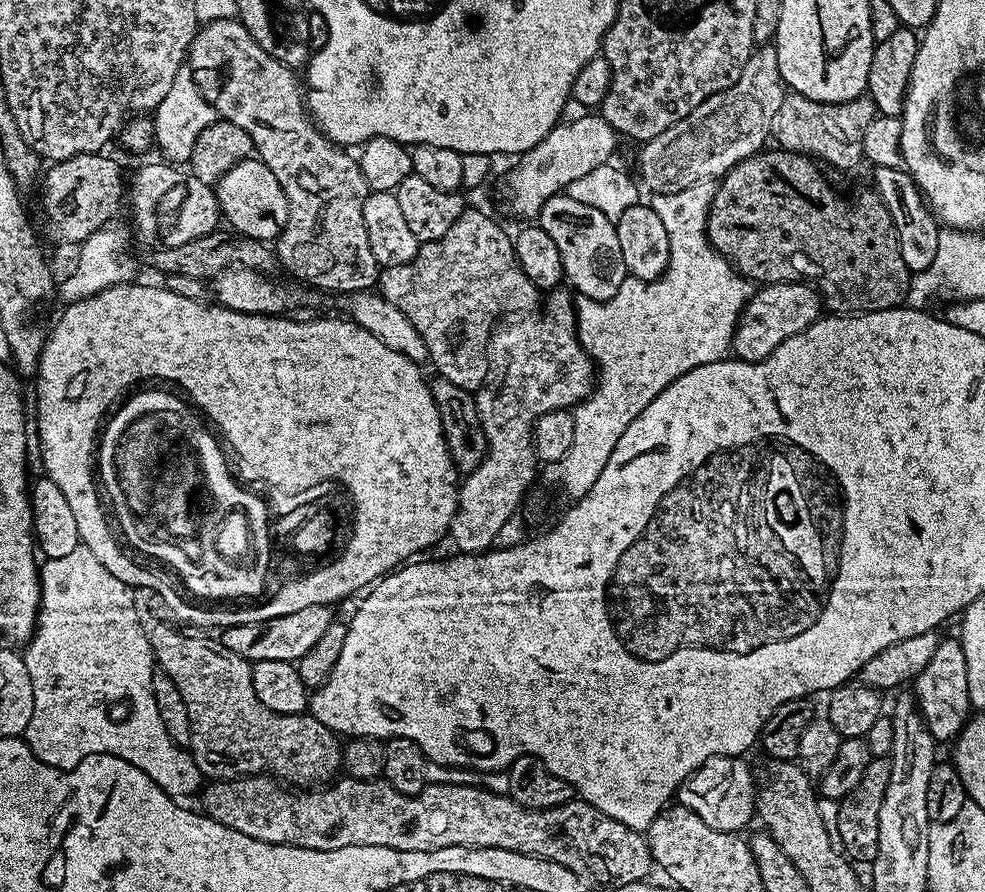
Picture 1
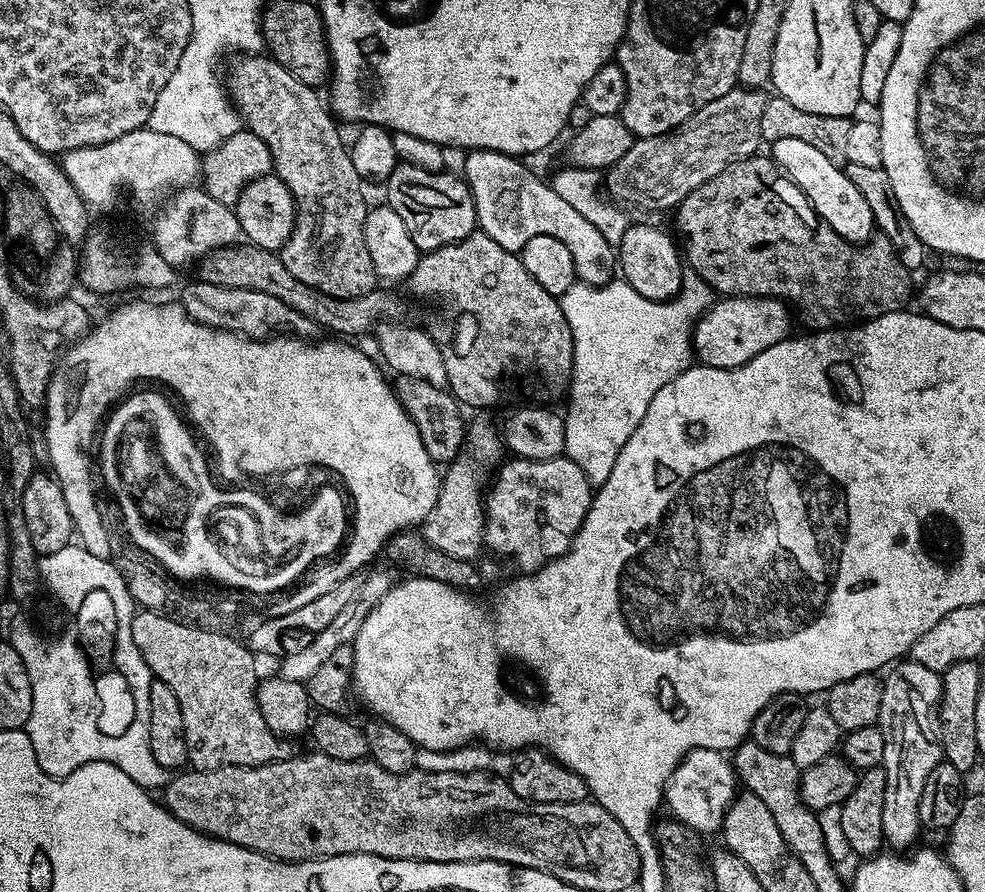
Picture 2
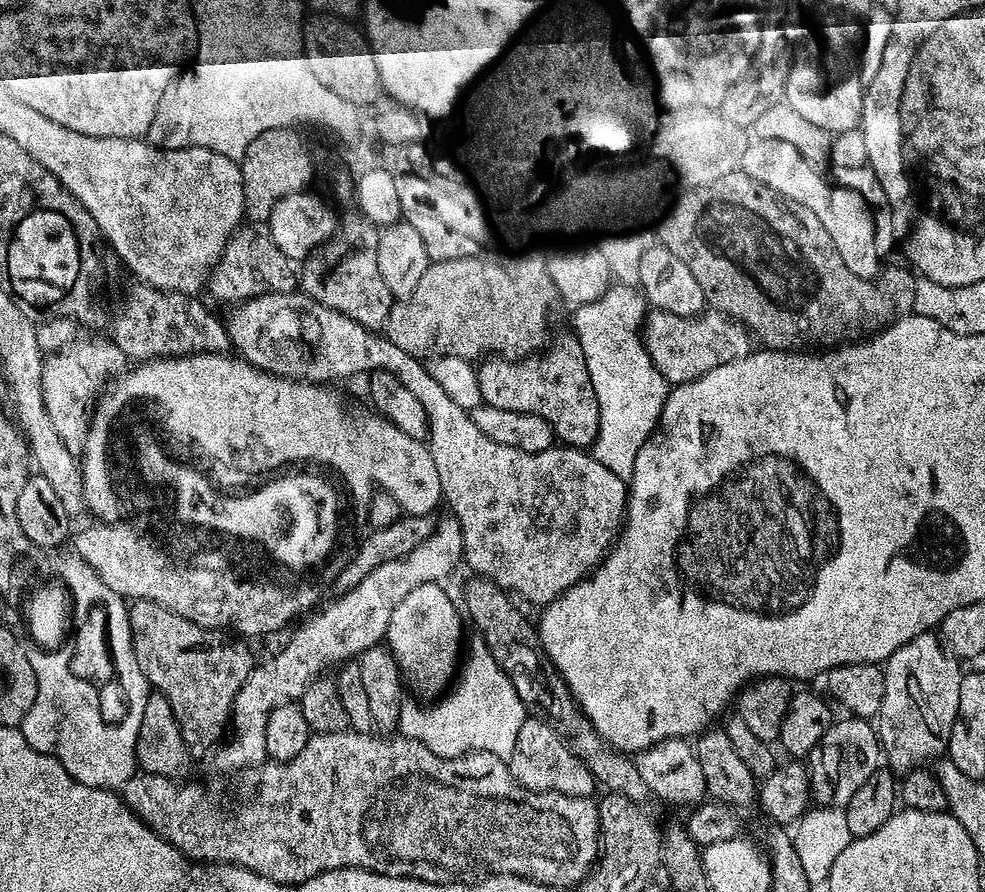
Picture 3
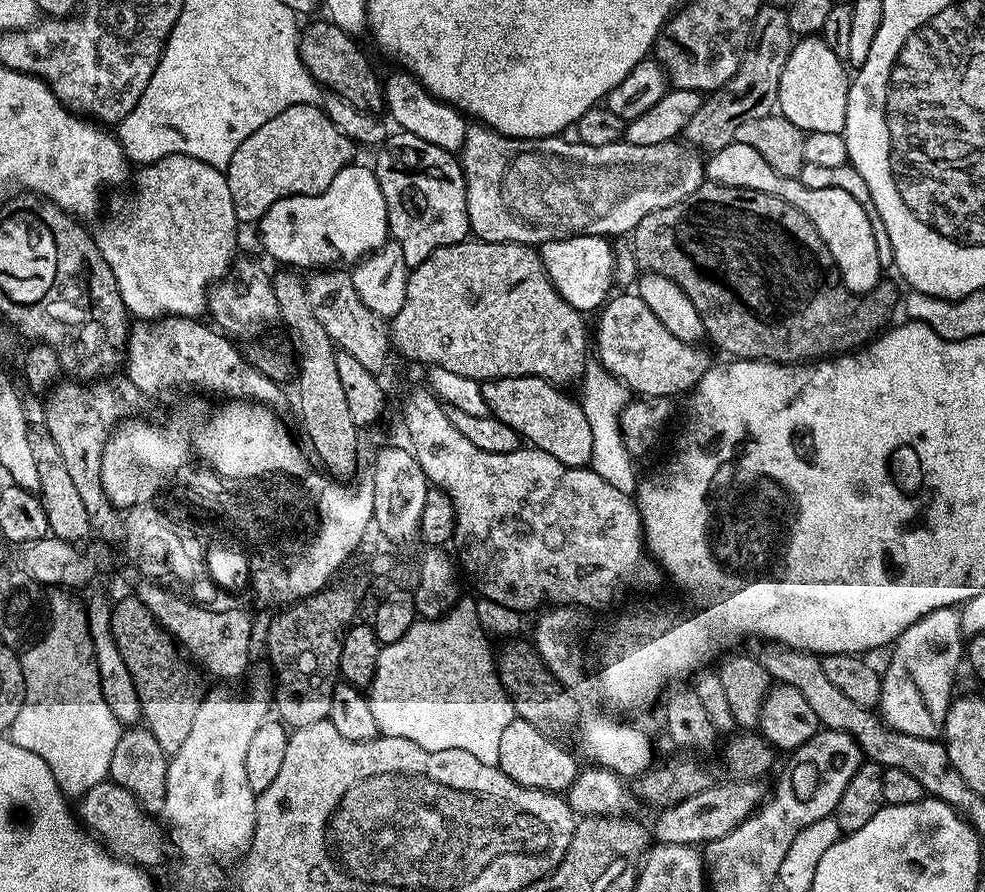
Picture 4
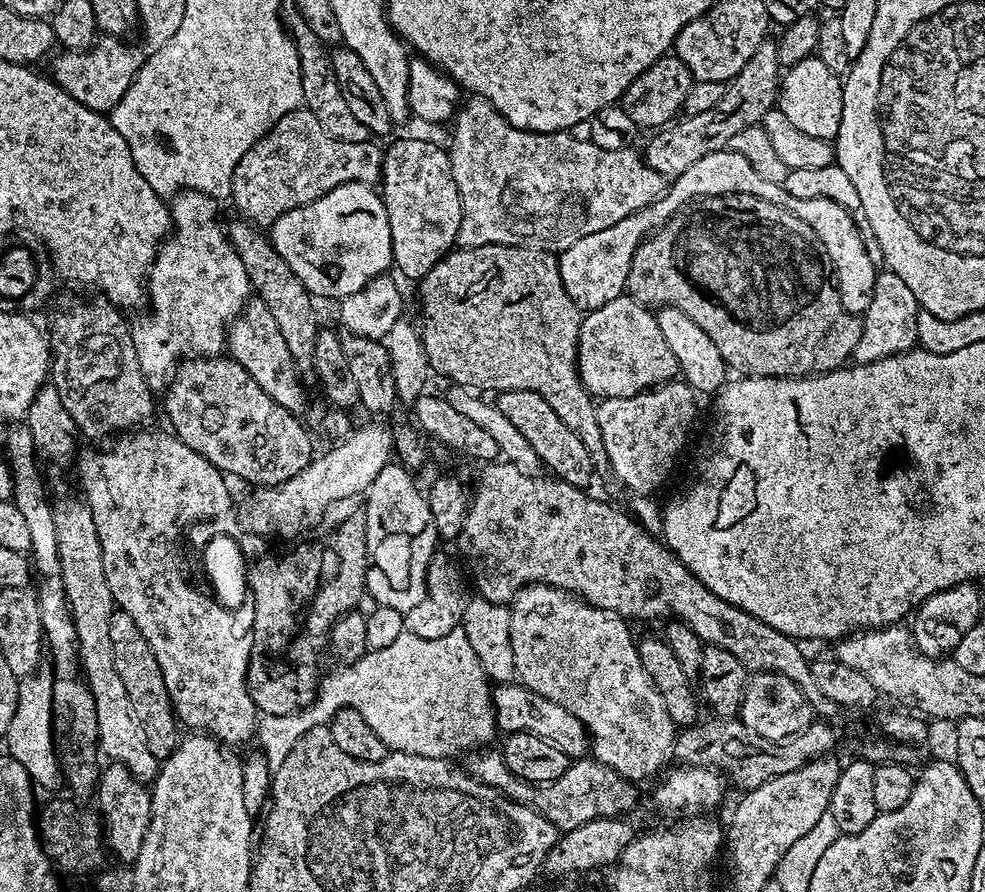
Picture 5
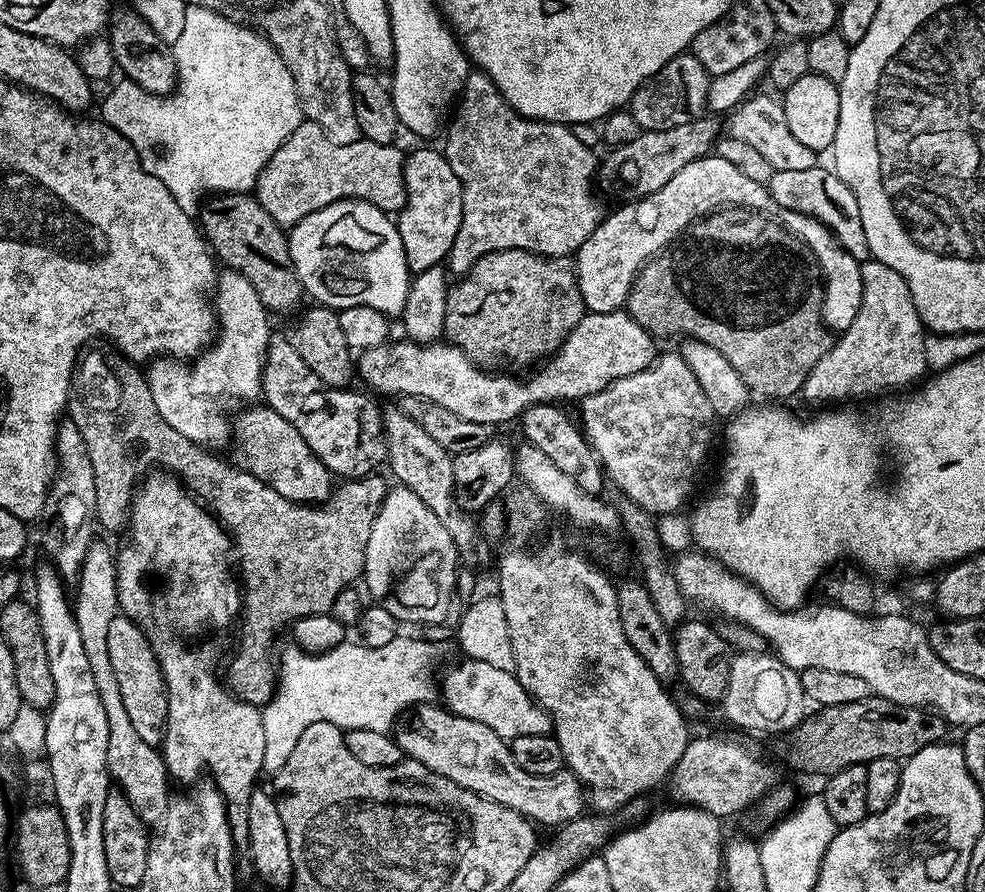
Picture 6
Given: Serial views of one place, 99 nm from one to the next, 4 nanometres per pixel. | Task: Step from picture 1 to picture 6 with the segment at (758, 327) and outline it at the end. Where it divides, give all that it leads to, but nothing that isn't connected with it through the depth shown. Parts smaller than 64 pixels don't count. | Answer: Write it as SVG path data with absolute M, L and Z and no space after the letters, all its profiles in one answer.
M627 311L618 312L588 312L574 326L574 330L564 340L563 344L552 353L551 357L535 369L529 380L515 380L512 376L491 376L491 371L482 370L481 365L472 363L462 349L456 348L447 342L433 342L430 344L418 344L415 342L403 342L404 344L392 344L386 342L377 348L371 348L358 356L358 376L361 376L373 393L381 392L384 396L399 398L402 396L416 396L419 400L428 400L432 404L442 406L450 410L450 414L458 414L466 422L478 422L485 426L492 424L504 424L507 420L523 417L524 409L531 404L556 404L568 399L579 402L590 394L598 394L603 388L609 388L620 378L630 378L632 374L638 374L640 370L646 370L652 365L658 349L654 345L654 337L649 332L642 330L638 322L628 315Z

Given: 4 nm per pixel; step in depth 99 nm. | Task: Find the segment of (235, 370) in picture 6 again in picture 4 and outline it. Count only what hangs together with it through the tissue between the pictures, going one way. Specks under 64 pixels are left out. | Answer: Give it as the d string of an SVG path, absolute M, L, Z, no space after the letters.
M167 156L156 164L141 167L137 172L140 173L137 176L135 173L134 184L136 180L136 189L133 190L132 196L118 201L116 209L112 212L112 217L108 220L108 224L102 225L97 232L94 232L95 251L100 252L106 262L106 266L110 266L110 270L114 270L114 282L118 282L118 290L122 294L122 302L128 307L129 313L137 321L155 322L161 318L175 316L203 317L208 312L209 289L229 275L230 269L238 256L238 253L236 253L236 228L238 229L238 221L236 219L236 211L234 210L234 198L230 198L228 177L221 169L210 166L198 158L190 158L189 156Z

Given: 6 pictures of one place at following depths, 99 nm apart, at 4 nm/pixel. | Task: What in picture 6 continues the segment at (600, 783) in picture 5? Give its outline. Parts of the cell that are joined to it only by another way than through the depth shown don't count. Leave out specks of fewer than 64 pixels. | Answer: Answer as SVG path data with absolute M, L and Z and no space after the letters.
M439 703L418 704L410 714L401 715L394 728L394 739L405 757L422 762L422 766L434 774L442 774L442 778L450 778L450 782L458 782L458 786L482 798L522 814L537 826L545 824L556 830L585 815L586 788L573 772L561 770L545 776L526 774L526 770L514 762L509 741L494 734L483 722L455 716Z

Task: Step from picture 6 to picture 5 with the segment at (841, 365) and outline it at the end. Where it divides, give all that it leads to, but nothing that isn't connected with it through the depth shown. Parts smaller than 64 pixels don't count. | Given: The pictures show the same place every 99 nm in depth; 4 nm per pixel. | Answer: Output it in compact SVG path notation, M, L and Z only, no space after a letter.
M887 270L876 273L870 306L862 313L864 325L854 353L855 363L869 364L899 352L909 351L917 343L916 316L918 305L910 286L898 278L898 274Z

